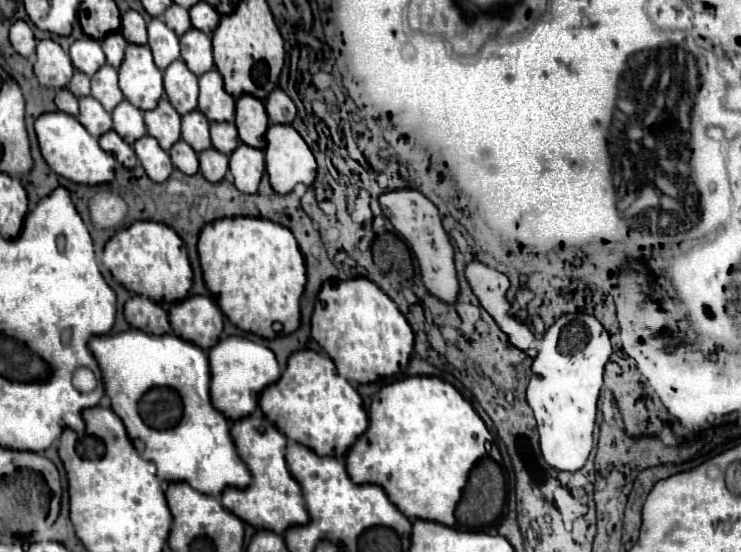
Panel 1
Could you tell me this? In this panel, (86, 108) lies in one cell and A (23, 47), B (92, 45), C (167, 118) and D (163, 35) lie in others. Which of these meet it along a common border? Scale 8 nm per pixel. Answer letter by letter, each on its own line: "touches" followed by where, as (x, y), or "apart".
A: apart
B: apart
C: apart
D: apart

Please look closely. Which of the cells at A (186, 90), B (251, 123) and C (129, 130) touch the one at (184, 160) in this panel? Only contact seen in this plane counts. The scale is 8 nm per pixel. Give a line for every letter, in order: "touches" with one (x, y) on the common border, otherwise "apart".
A: apart
B: apart
C: apart

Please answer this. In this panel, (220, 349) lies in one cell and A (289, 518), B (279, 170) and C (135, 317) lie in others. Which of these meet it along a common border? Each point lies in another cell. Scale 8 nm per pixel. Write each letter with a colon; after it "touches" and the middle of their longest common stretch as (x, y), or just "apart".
A: touches (243, 417)
B: apart
C: apart

